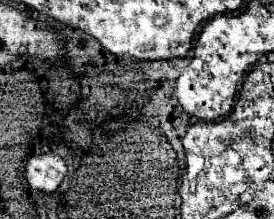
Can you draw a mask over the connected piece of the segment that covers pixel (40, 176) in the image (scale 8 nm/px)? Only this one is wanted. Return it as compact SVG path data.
M57 154L31 156L25 168L25 176L31 188L41 192L55 192L67 176L67 164Z

